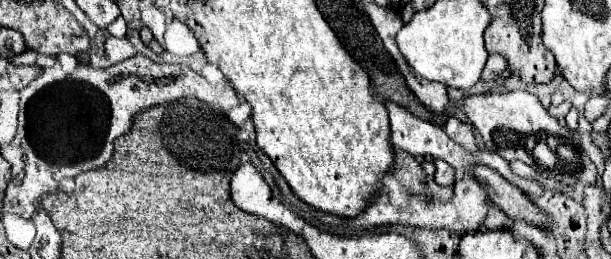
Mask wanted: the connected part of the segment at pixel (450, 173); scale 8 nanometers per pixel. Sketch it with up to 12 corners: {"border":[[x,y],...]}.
{"border":[[434,160],[434,180],[440,186],[454,184],[454,170],[444,160]]}

